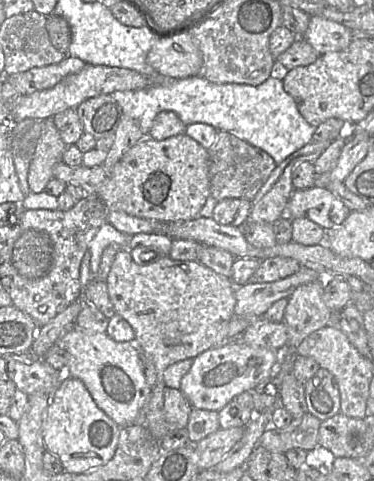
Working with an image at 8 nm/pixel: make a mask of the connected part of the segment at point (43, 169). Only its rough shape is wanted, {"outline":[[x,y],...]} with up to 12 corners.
{"outline":[[53,117],[44,126],[30,161],[31,192],[45,190],[67,145]]}

